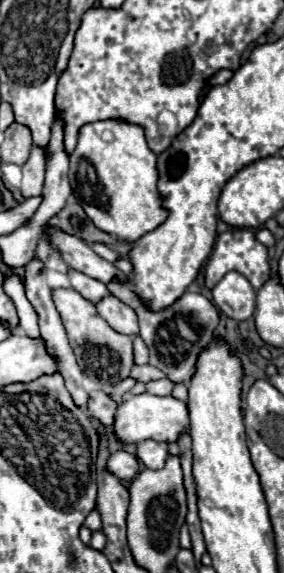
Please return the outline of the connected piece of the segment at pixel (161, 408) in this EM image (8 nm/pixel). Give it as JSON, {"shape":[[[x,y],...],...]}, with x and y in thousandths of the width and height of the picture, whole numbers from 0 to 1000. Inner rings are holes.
{"shape":[[[535,686],[472,689],[444,703],[430,703],[408,717],[401,756],[437,773],[493,773],[514,766],[620,773],[662,752],[662,707],[613,693],[556,693]]]}

